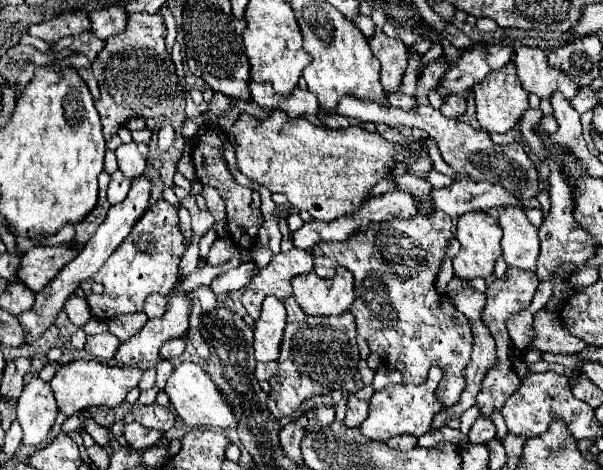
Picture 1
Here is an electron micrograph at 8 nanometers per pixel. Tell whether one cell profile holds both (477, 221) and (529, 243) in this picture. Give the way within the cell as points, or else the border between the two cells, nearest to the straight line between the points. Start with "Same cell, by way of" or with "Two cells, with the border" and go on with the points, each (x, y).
Two cells, with the border (496, 214), (498, 217), (500, 227), (502, 228), (502, 256)

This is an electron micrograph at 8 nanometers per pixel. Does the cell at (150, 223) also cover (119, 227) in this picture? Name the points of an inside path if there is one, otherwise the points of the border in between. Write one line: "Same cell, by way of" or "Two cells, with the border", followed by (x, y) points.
Two cells, with the border (103, 266), (107, 258), (111, 256), (119, 247), (119, 244), (131, 233), (135, 224), (144, 216), (150, 205)

